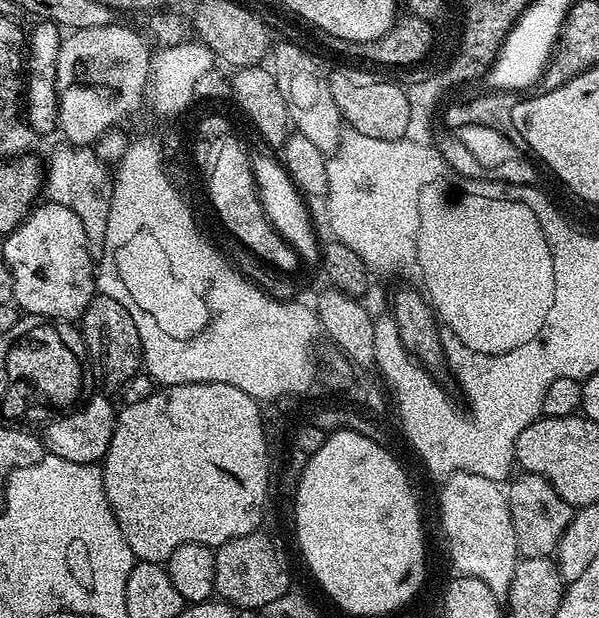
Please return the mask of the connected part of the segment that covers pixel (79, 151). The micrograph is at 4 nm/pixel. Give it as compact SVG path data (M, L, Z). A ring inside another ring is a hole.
M64 145L51 157L45 171L45 195L55 204L71 209L81 221L87 233L88 252L93 262L103 257L106 241L107 214L110 212L113 196L113 179L108 166L99 161L91 147L85 145Z

